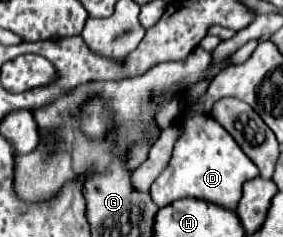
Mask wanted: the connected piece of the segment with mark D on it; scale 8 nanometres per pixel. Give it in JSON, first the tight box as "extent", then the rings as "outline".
{"extent":[150,105,258,209],"outline":[[[190,105],[182,113],[180,137],[174,143],[172,163],[152,183],[150,197],[158,207],[166,207],[176,199],[202,199],[214,205],[236,209],[242,195],[242,183],[258,177],[258,167],[242,153],[226,129],[208,113],[198,113]]]}

